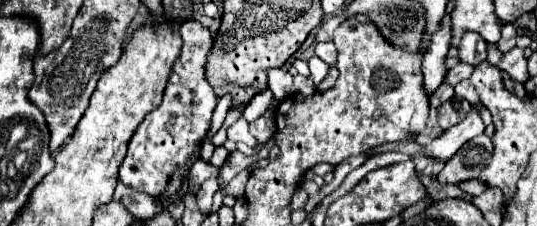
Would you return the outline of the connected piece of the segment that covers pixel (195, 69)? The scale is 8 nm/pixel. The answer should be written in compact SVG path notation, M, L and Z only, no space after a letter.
M192 19L180 25L180 35L184 45L180 57L174 61L174 69L168 79L164 99L160 107L150 111L144 117L144 121L136 127L128 145L128 155L120 165L120 181L132 189L142 189L152 197L160 197L160 193L168 185L170 175L182 163L186 163L190 155L200 153L200 141L210 129L212 111L218 103L214 89L204 77L204 63L214 37L206 27Z

